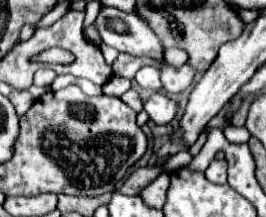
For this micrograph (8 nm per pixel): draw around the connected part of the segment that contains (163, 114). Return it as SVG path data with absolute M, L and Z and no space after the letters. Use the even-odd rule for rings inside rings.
M162 93L150 95L150 99L144 103L144 109L150 115L150 119L158 125L166 125L178 115L178 103Z

